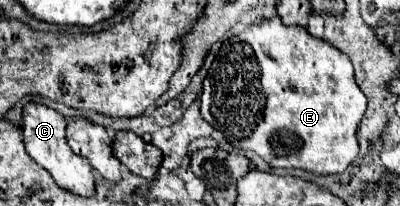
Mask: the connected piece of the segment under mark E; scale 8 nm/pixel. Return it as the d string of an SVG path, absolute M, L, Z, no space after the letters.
M275 16L271 20L263 20L259 24L253 24L245 32L241 32L237 36L231 36L223 42L217 58L213 60L213 64L211 64L205 80L203 80L203 94L201 94L199 100L201 100L203 120L207 120L215 130L221 130L225 134L225 138L235 148L253 150L265 162L277 164L279 168L301 168L301 170L309 170L309 172L315 172L315 174L339 174L339 172L345 172L347 166L359 154L359 144L357 144L355 132L357 132L357 126L359 126L359 122L363 118L363 112L367 108L367 100L365 100L365 94L357 88L357 84L353 80L353 64L351 64L349 56L345 56L339 48L333 48L329 42L311 36L307 32L307 28L303 28L303 26L285 26L279 16Z

